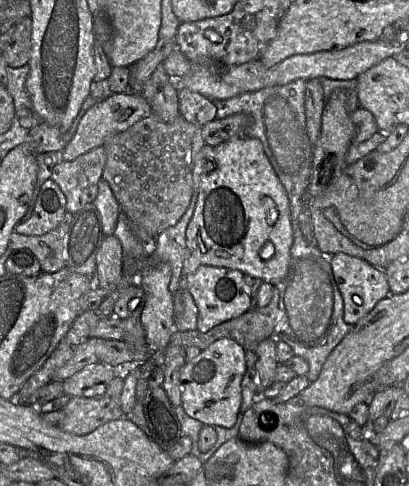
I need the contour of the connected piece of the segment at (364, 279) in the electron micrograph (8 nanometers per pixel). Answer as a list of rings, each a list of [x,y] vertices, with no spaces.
[[[344,253],[329,256],[333,278],[342,295],[344,303],[344,321],[356,325],[376,304],[389,296],[390,288],[383,269],[376,268],[368,262]]]

